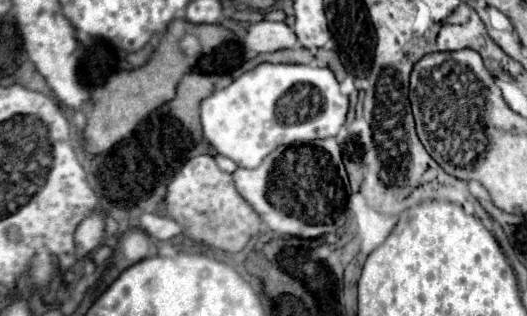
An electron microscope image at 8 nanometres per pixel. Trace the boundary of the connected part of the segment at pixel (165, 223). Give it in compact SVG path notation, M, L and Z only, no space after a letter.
M142 214L140 224L152 238L158 240L170 240L182 232L182 226L178 222L160 214Z

